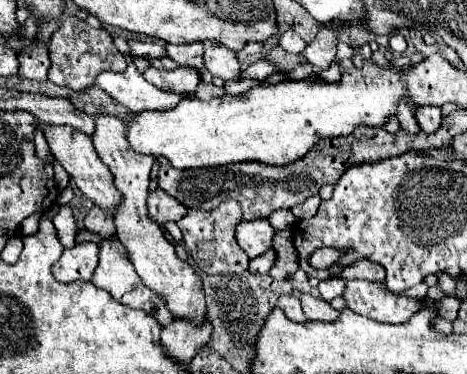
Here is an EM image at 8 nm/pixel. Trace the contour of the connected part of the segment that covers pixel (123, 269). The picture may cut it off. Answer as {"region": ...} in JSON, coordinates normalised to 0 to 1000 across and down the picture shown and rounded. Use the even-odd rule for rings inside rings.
{"region":[[[231,636],[214,647],[214,701],[201,722],[197,754],[223,775],[231,775],[240,786],[244,802],[253,802],[257,813],[270,813],[278,824],[300,824],[313,829],[317,840],[330,840],[334,856],[347,872],[360,872],[368,861],[368,840],[360,840],[360,824],[351,818],[351,797],[343,797],[343,786],[325,786],[325,775],[317,775],[317,765],[308,765],[308,754],[300,749],[300,738],[291,733],[283,701],[274,701],[274,679],[266,679],[266,658],[257,658],[253,636]]]}

